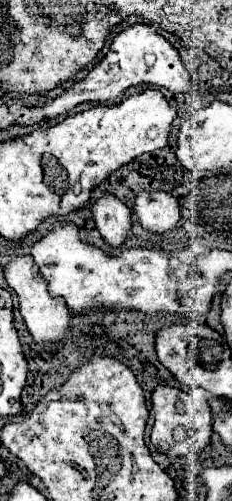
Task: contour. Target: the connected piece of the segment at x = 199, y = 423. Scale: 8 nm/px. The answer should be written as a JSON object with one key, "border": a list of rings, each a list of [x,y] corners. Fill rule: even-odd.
{"border":[[[156,385],[150,403],[154,409],[154,429],[152,429],[152,445],[160,447],[160,443],[168,443],[168,453],[174,457],[178,455],[192,455],[200,453],[208,443],[212,435],[212,411],[208,401],[198,389],[192,389],[192,393],[168,387],[168,385]]]}

